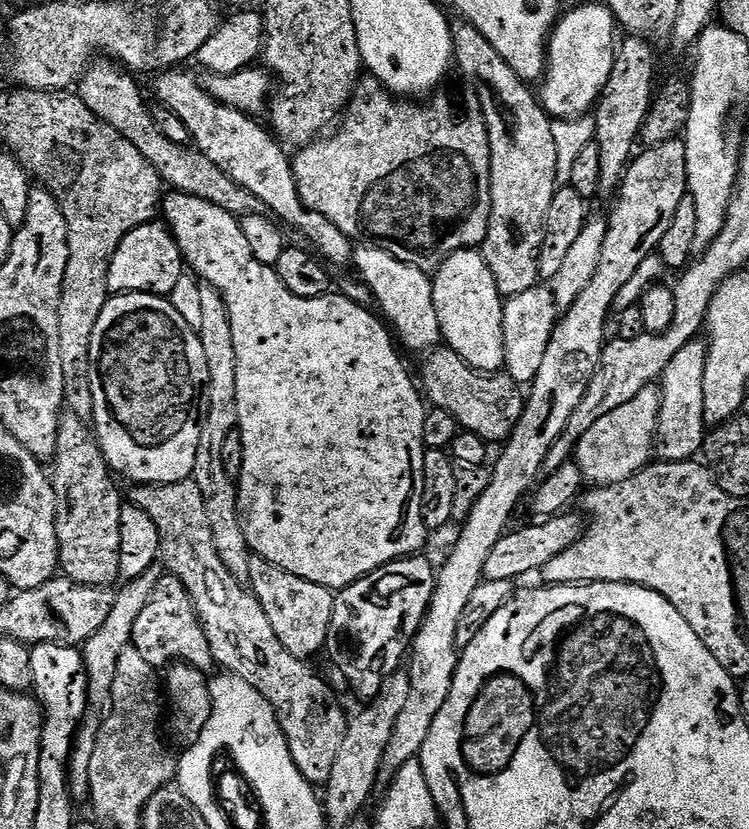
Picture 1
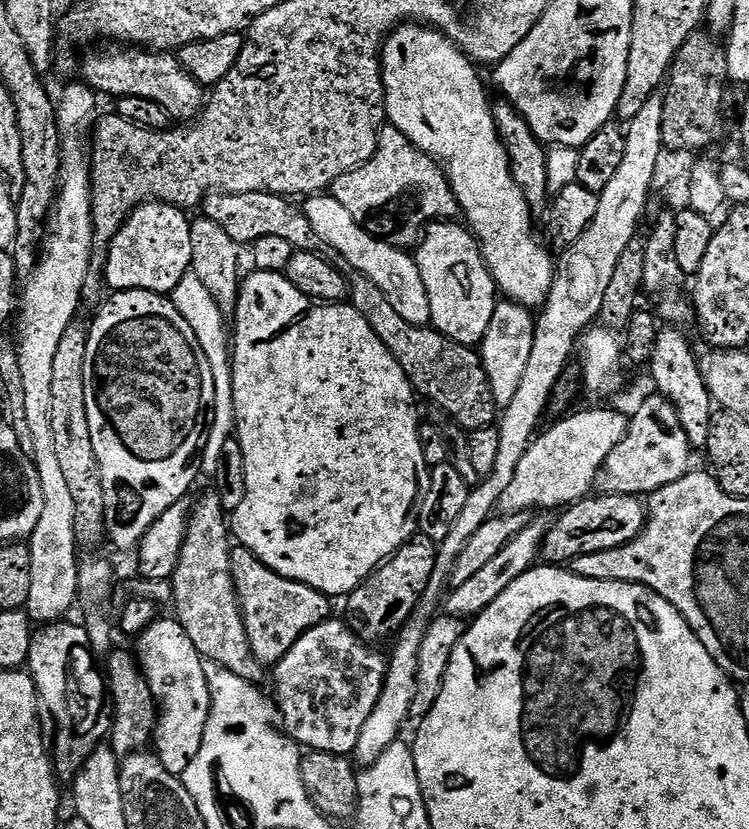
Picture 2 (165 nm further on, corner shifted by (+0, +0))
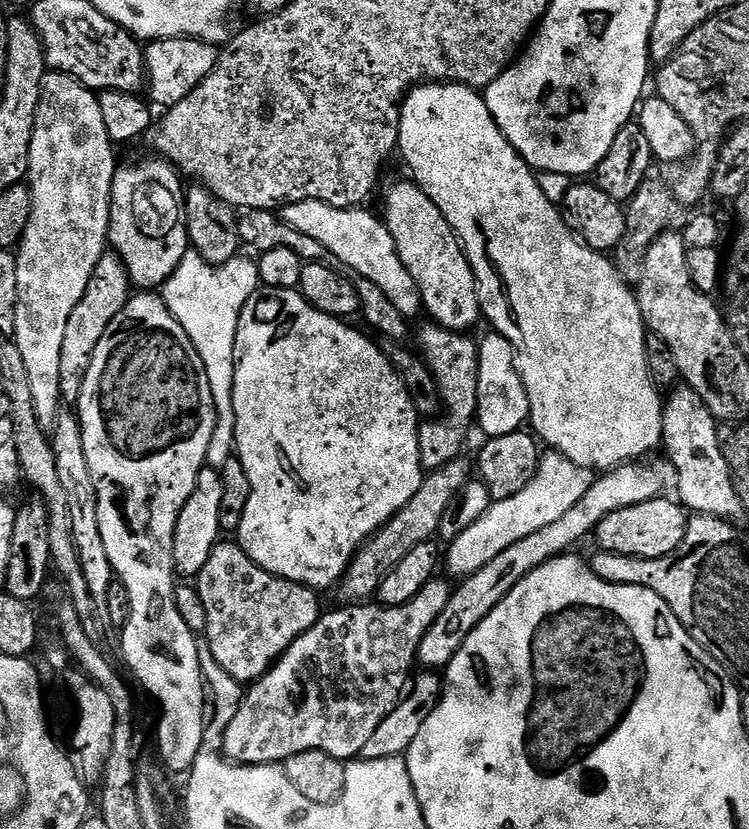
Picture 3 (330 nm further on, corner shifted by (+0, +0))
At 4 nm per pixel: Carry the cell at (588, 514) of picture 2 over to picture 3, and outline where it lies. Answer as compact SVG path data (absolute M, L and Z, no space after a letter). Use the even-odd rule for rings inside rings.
M657 498L638 502L603 516L594 529L594 540L605 552L617 552L623 556L658 558L673 552L684 537L687 517L683 507L675 499Z

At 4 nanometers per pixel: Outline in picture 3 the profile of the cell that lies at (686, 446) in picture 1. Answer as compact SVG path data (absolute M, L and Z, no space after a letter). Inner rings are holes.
M641 458L631 461L627 464L620 464L617 468L609 468L603 473L601 480L593 479L588 485L586 494L582 494L582 498L570 510L566 510L566 514L562 514L556 522L550 522L548 526L542 526L541 529L534 530L532 534L526 534L524 538L506 546L504 550L496 558L490 558L490 562L486 562L486 566L482 566L477 572L471 573L463 581L465 582L461 588L457 587L453 591L451 598L446 602L446 606L437 614L436 619L428 629L424 631L424 636L420 640L418 649L419 663L424 663L423 667L428 670L440 670L447 665L452 659L454 653L460 648L460 641L467 636L473 628L476 627L483 616L492 609L495 604L510 591L516 584L517 580L522 579L527 572L533 572L539 564L544 564L545 561L553 556L559 556L565 553L575 540L580 540L583 536L591 537L600 519L606 514L614 510L620 510L626 506L632 506L638 502L646 502L647 500L657 499L661 495L660 492L664 487L669 487L670 480L664 477L664 468L666 472L666 464L663 459L656 460L651 464L651 459Z

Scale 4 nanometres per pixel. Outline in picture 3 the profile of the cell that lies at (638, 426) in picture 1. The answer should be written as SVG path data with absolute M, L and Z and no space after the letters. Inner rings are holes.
M545 451L536 472L516 494L493 502L473 524L466 526L466 530L462 530L462 534L455 536L447 545L447 575L463 577L465 574L477 572L482 566L486 566L486 562L490 562L490 558L496 558L506 546L542 526L548 526L550 522L556 522L562 514L566 514L566 510L570 510L580 501L582 494L586 494L589 483L589 469L579 468L561 452Z

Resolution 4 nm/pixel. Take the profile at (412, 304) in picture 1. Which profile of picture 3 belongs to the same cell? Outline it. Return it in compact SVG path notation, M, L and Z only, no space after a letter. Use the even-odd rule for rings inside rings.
M303 200L283 205L282 215L286 223L294 226L294 230L310 234L314 242L322 242L322 246L326 246L337 261L341 260L344 268L353 268L362 274L362 278L370 278L370 282L386 293L386 298L394 302L404 317L421 315L420 292L416 289L414 278L410 278L410 270L406 270L406 266L402 266L402 258L398 258L390 230L379 215L371 216L364 211L363 207L335 208L321 200Z

